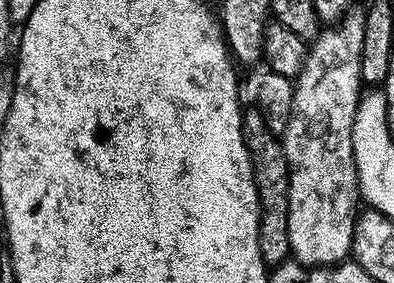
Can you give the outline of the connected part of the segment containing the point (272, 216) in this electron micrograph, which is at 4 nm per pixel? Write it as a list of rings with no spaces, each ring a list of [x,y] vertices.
[[[257,106],[246,107],[243,111],[243,133],[247,139],[247,149],[251,155],[251,165],[255,171],[255,185],[259,195],[259,233],[257,246],[261,250],[261,258],[268,266],[278,266],[286,262],[291,256],[289,246],[289,208],[287,195],[289,194],[289,166],[285,158],[282,139],[264,122],[264,116]]]

